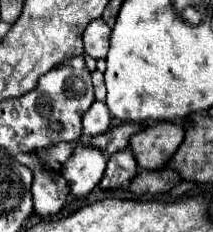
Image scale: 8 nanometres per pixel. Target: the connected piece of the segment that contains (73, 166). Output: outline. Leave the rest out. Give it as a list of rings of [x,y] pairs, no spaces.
[[[77,145],[67,159],[61,173],[69,181],[71,193],[75,197],[85,197],[91,189],[101,181],[107,165],[107,157],[97,147],[81,147]]]

